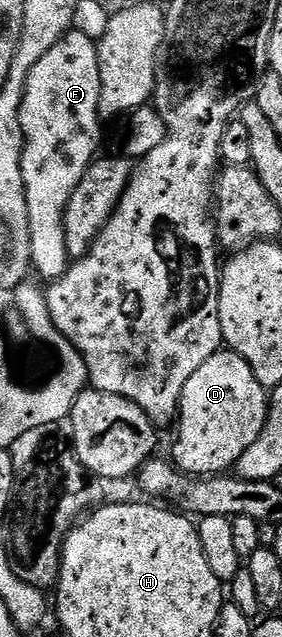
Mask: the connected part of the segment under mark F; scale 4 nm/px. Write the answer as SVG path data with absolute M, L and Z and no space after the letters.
M69 30L34 64L24 82L24 99L20 109L20 127L24 137L24 151L20 161L22 184L28 213L28 232L26 253L31 269L37 270L44 280L60 278L68 270L70 259L66 252L64 232L64 212L66 204L78 180L87 172L97 157L100 146L100 65L98 64L97 43L82 32Z

